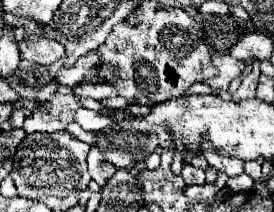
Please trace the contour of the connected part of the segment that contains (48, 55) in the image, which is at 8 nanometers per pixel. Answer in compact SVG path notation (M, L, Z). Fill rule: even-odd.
M28 35L18 45L20 45L22 59L28 59L28 61L40 63L40 65L50 65L50 63L66 57L64 45L60 45L58 41L52 41L48 37Z

